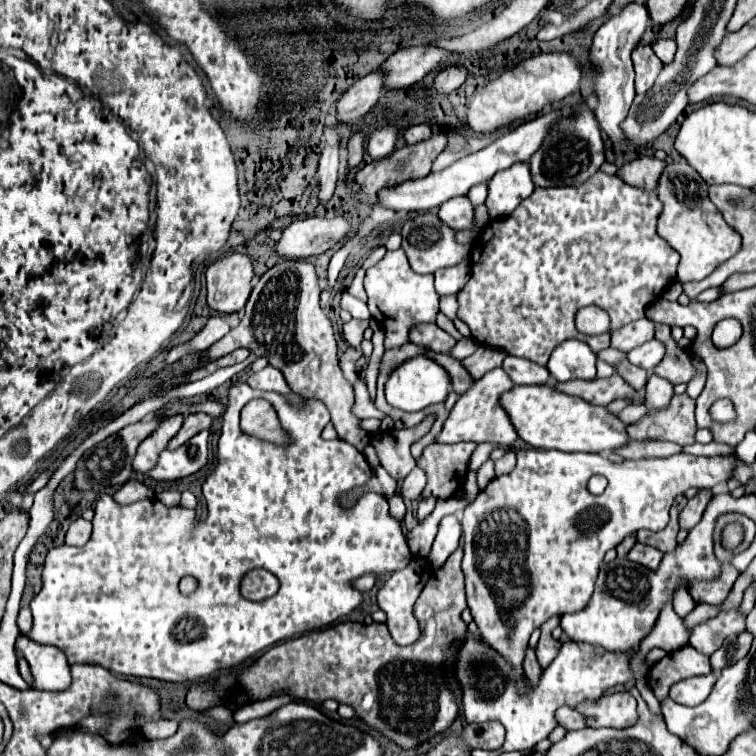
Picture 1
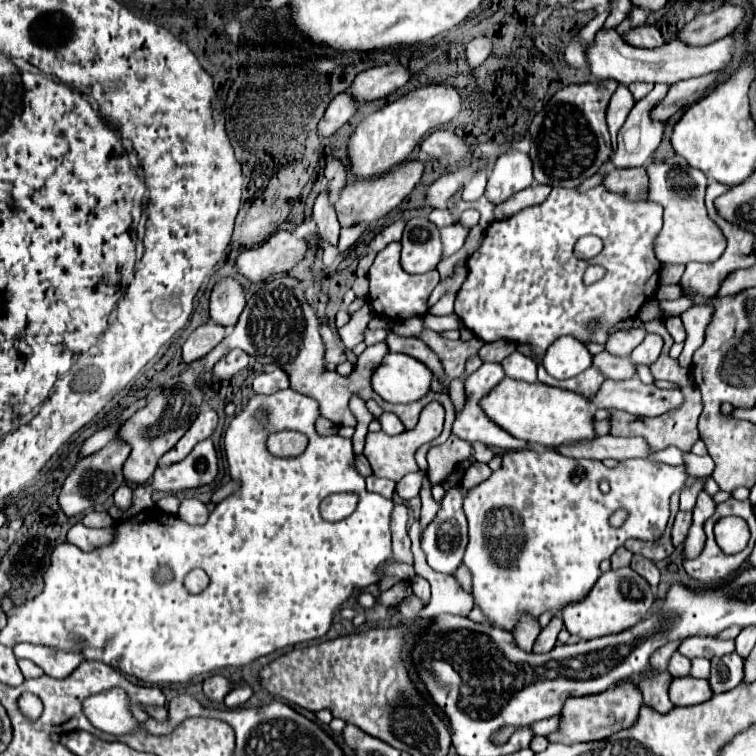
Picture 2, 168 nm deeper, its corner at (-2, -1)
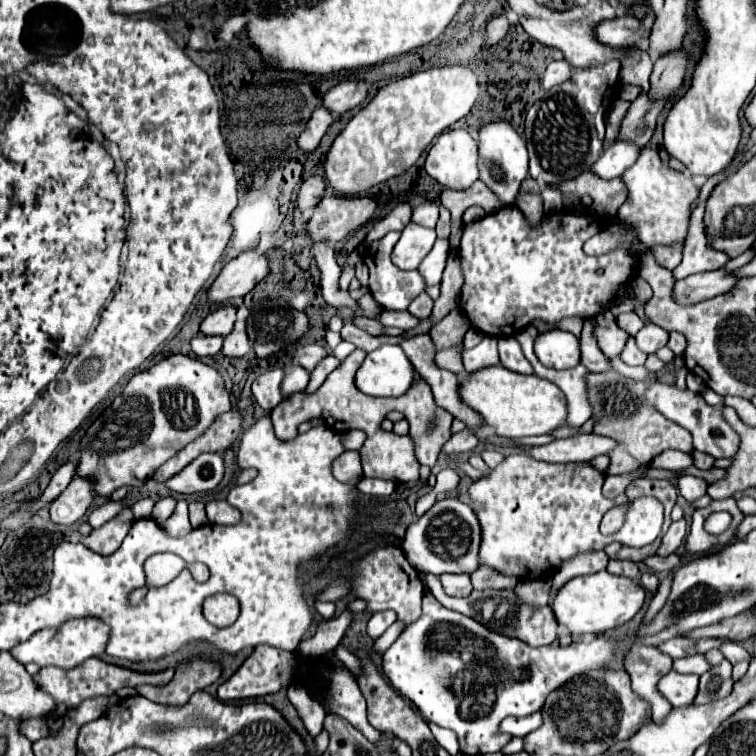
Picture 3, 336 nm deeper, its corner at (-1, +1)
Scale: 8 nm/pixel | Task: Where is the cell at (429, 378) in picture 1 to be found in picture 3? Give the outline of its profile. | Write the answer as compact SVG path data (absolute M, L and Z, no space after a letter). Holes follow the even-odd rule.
M382 345L368 353L356 373L356 387L374 397L400 397L414 383L414 367L400 345Z

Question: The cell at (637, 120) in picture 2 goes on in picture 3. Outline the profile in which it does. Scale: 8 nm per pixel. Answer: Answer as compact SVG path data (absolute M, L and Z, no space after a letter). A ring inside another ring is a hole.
M618 141L610 149L604 149L598 163L594 163L594 173L602 179L620 177L628 167L636 163L642 149L644 147L636 145L634 141Z

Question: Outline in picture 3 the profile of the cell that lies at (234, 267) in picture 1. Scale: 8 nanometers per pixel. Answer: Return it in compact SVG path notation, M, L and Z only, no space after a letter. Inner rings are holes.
M232 303L220 305L216 311L212 311L200 325L200 333L204 335L228 335L236 321L236 307Z

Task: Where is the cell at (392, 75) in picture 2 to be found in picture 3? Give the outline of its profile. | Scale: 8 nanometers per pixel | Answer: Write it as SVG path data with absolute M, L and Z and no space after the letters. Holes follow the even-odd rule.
M364 79L340 81L336 87L332 87L324 95L324 105L330 107L330 111L338 113L338 115L344 113L344 111L350 111L366 99L368 87L370 87L370 83L364 81Z

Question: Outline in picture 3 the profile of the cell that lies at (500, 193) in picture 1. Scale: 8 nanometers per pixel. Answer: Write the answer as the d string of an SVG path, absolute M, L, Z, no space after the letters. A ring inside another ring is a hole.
M496 121L480 129L480 181L486 183L486 187L498 197L502 205L512 205L522 181L528 177L528 151L526 143L520 139L520 135L512 129L506 121Z

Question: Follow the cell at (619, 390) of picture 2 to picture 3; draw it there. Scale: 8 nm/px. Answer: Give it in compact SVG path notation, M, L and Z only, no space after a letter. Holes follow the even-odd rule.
M654 381L652 385L646 387L644 401L650 407L654 407L656 411L660 411L664 417L668 417L674 423L680 423L682 427L686 427L692 433L692 437L694 437L694 449L704 451L704 453L710 453L716 459L730 457L738 449L738 435L734 435L734 431L722 419L722 407L720 405L718 407L708 405L702 399L700 393L694 393L690 389L678 389L676 385L668 385L668 383Z

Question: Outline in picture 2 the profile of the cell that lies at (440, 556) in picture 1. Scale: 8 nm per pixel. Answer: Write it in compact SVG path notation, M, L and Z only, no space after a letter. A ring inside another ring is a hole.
M455 485L441 499L435 519L423 529L421 549L423 549L427 563L433 571L455 573L455 569L463 563L465 547L467 547L467 519L465 519L465 513L463 513L463 491L461 491L459 485Z

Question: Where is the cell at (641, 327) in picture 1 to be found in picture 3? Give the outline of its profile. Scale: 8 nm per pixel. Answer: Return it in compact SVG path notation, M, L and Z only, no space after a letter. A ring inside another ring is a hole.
M606 311L606 315L598 315L596 319L596 339L600 349L610 357L620 357L626 341L630 339L630 335L620 329L614 321L614 315L610 311Z

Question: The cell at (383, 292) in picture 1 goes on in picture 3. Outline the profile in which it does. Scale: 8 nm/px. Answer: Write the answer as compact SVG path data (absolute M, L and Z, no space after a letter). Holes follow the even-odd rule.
M390 231L384 239L366 247L362 257L364 257L364 263L370 269L370 293L372 293L372 297L382 305L382 309L406 311L408 305L426 289L426 283L424 283L424 277L418 271L402 271L390 261L390 253L392 253L398 239L400 239L400 233Z

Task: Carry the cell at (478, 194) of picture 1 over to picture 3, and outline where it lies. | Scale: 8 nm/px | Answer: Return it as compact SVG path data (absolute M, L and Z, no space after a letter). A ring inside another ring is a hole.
M450 129L434 139L426 157L426 173L448 189L464 191L480 179L478 159L478 143L470 133Z

